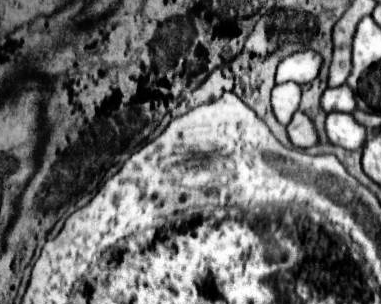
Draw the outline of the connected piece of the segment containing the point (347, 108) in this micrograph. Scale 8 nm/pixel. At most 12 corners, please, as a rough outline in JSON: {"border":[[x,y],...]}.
{"border":[[347,84],[327,88],[321,96],[325,112],[357,108]]}

